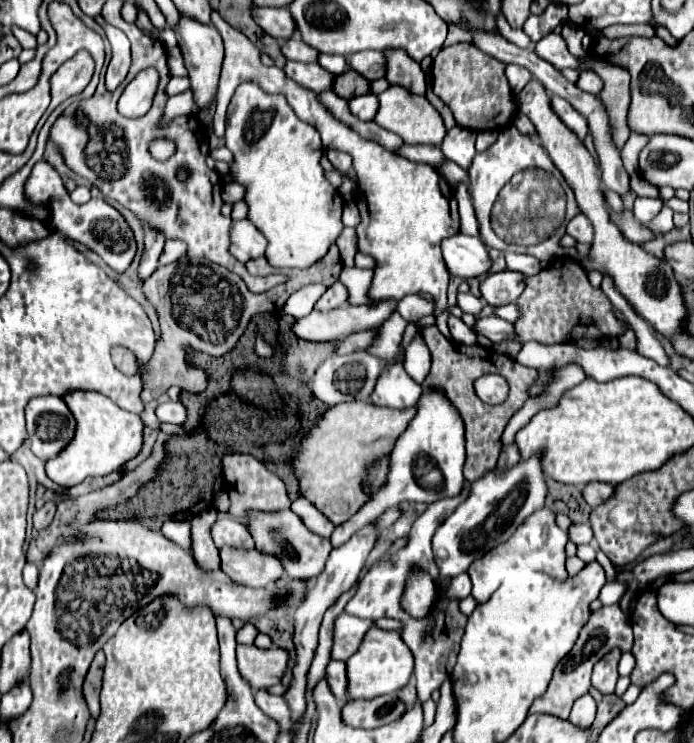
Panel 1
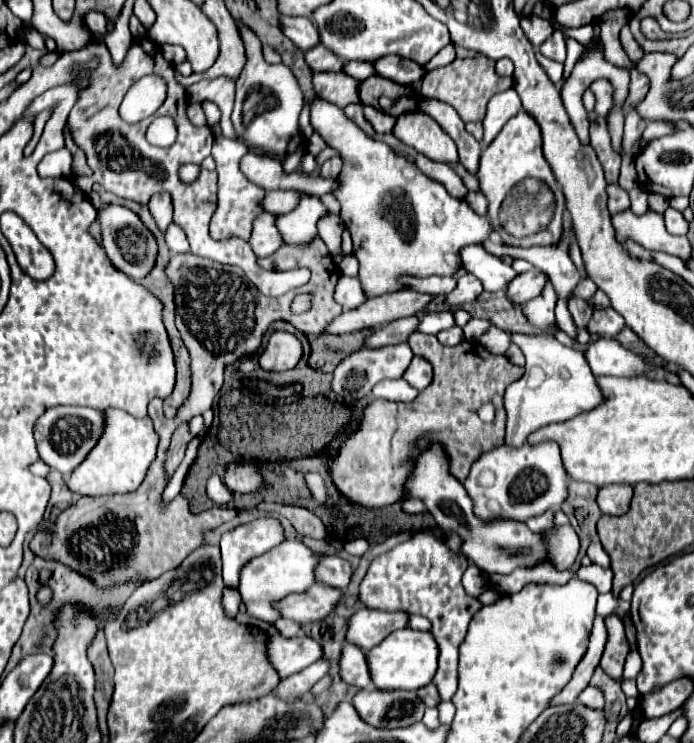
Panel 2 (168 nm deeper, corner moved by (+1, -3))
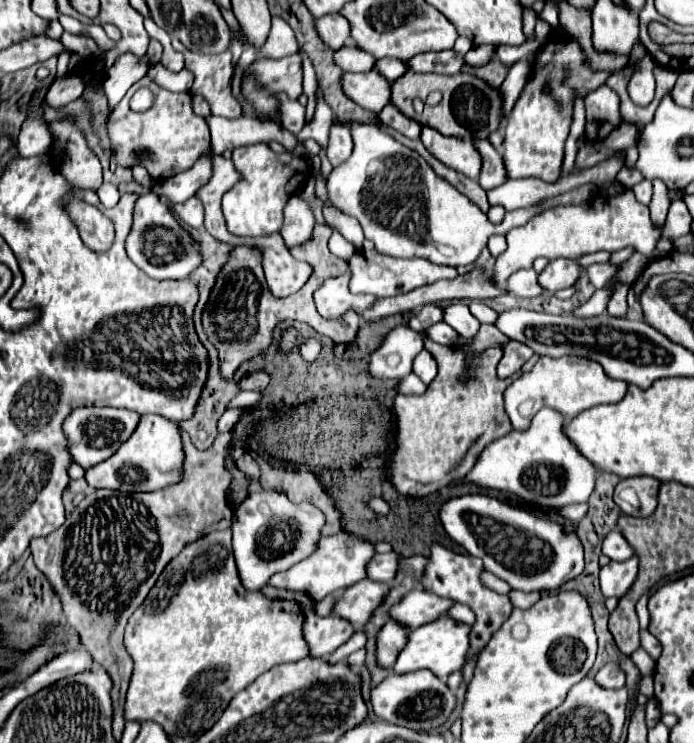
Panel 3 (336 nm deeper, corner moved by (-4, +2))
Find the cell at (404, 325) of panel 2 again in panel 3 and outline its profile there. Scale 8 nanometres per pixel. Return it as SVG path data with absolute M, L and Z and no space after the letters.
M427 304L407 322L407 326L411 330L415 330L415 332L421 332L421 330L429 330L441 318L443 318L443 310L439 306L435 306L435 304Z

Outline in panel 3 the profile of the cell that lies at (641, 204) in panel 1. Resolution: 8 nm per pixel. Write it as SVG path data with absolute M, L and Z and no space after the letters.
M641 180L641 182L635 184L631 190L633 190L635 198L637 198L641 204L649 204L649 202L651 202L651 182L649 182L649 180Z

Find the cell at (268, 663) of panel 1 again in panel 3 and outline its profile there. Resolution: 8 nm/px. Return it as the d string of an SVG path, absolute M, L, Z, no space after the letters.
M305 610L303 624L303 640L307 642L311 658L325 658L335 648L345 644L355 628L341 618L317 618L311 610Z

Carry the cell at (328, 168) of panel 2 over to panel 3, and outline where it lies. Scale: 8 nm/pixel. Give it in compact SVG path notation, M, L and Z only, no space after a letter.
M335 122L331 126L331 136L329 136L329 146L327 146L327 158L331 166L333 168L341 166L351 156L351 150L353 150L353 142L351 142L349 128Z

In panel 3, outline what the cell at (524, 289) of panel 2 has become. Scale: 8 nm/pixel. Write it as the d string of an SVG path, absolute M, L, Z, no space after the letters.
M557 258L545 266L545 270L537 276L537 282L543 290L547 290L549 294L555 294L561 288L573 286L579 274L581 274L581 266L577 266L575 260Z

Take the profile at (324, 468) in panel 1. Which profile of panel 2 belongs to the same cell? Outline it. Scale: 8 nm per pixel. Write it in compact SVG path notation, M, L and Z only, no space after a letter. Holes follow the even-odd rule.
M416 331L410 335L408 345L412 347L414 355L424 357L426 361L432 363L432 367L434 367L432 385L428 385L424 391L420 391L418 397L410 403L394 403L394 401L384 401L384 399L372 401L364 411L360 429L354 435L350 435L350 439L340 447L338 455L334 457L334 461L330 465L330 475L336 483L336 487L352 503L362 505L362 507L386 507L386 505L404 501L406 499L406 481L414 469L414 459L422 451L424 439L428 441L430 437L436 437L436 435L438 435L438 443L442 443L442 449L448 457L452 477L456 477L458 481L464 481L468 477L468 469L482 453L504 443L504 429L506 429L506 411L504 411L504 403L502 403L504 389L510 383L514 383L516 379L520 379L526 371L524 367L512 365L504 355L490 353L484 345L480 345L476 341L462 341L454 347L444 347L438 343L438 339L434 335ZM488 401L496 407L496 417L492 423L484 423L478 417L478 409Z

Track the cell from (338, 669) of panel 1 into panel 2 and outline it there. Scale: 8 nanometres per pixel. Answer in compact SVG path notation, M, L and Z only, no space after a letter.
M346 643L340 659L340 675L346 683L356 685L360 689L374 687L370 675L368 675L368 659L366 651L360 651L354 643Z

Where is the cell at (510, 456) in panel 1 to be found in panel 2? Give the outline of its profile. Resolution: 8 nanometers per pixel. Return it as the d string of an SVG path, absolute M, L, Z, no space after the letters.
M536 333L536 335L512 335L512 343L516 343L524 357L526 357L526 371L534 365L542 365L546 373L546 381L530 389L526 385L526 377L514 381L504 395L504 409L506 409L506 445L520 447L530 433L538 431L540 427L546 427L550 423L568 421L584 411L590 411L598 407L604 399L584 355L580 349L572 349L566 345L560 345L554 337L548 333Z

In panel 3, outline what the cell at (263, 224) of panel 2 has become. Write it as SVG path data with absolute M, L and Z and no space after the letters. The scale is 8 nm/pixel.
M291 196L289 202L285 204L283 226L279 230L285 246L291 248L291 246L297 246L297 244L309 240L309 234L311 234L313 226L315 226L315 218L313 218L313 212L311 212L309 204Z

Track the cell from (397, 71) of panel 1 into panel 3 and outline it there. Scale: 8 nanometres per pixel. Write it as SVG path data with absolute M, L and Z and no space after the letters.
M475 138L473 140L477 152L483 158L483 166L481 166L481 174L479 174L479 184L489 190L493 186L499 186L501 182L505 182L505 170L501 164L501 154L491 146L489 140L481 140Z

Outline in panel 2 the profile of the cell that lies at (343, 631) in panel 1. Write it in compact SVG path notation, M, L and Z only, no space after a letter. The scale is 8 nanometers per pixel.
M364 607L356 615L352 615L346 639L362 647L364 651L370 651L392 631L406 629L408 619L410 615L406 611L374 611L370 607Z

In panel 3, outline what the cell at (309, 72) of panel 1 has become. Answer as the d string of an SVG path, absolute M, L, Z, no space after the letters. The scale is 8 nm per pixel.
M377 70L353 74L341 74L341 86L347 98L351 98L361 108L379 114L381 106L389 104L389 82L381 78Z

